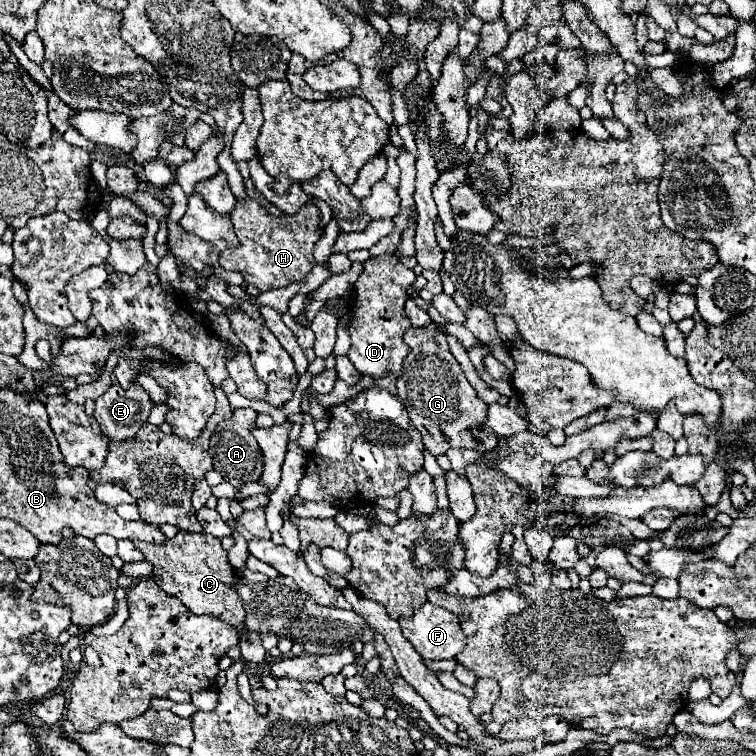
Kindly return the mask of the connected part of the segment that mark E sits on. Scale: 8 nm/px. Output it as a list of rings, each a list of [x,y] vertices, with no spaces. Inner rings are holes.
[[[132,382],[128,388],[112,384],[110,390],[96,400],[94,418],[112,440],[124,440],[138,434],[152,406],[150,394],[140,384]]]

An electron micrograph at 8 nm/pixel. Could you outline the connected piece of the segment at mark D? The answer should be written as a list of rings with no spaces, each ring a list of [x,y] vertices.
[[[378,256],[370,258],[364,266],[364,272],[358,276],[354,290],[356,296],[350,304],[352,322],[348,332],[352,336],[352,346],[348,352],[350,362],[356,366],[360,374],[368,374],[372,378],[380,378],[386,372],[400,376],[402,360],[408,356],[410,348],[402,340],[404,332],[412,326],[404,314],[404,302],[408,298],[406,288],[416,280],[416,274],[402,266],[396,256]]]

